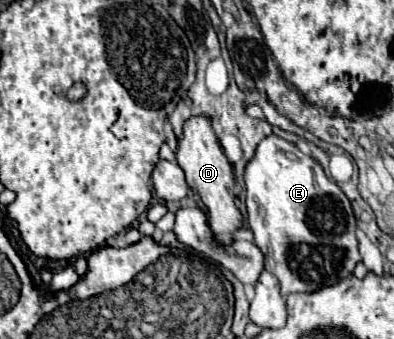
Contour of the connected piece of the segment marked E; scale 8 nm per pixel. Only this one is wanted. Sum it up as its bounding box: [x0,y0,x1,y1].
[244,135,360,297]

